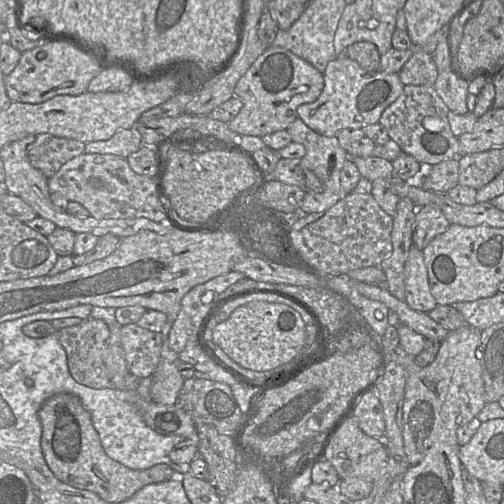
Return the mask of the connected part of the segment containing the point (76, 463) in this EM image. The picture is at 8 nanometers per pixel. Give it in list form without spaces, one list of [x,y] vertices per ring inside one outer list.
[[[58,393],[51,396],[40,407],[38,416],[42,425],[42,453],[53,474],[62,482],[92,491],[107,502],[124,502],[146,485],[169,481],[177,476],[167,464],[133,470],[110,458],[102,447],[90,412],[76,395]]]

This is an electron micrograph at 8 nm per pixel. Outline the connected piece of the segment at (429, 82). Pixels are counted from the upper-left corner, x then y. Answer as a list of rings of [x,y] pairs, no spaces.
[[[415,48],[412,56],[402,66],[398,75],[404,86],[433,86],[437,79],[438,70],[432,59],[432,55],[420,48]]]

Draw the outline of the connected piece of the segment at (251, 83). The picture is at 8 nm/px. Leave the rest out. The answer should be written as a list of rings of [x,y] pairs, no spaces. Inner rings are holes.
[[[268,47],[251,65],[237,82],[233,95],[241,99],[243,106],[239,113],[228,122],[231,131],[241,135],[263,137],[279,130],[286,130],[298,117],[297,107],[304,103],[314,102],[324,87],[323,73],[306,60],[282,47]]]

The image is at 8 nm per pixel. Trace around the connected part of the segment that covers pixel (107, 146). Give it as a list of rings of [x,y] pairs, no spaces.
[[[135,128],[122,129],[110,139],[94,141],[85,144],[85,153],[113,154],[123,158],[136,152],[142,146],[142,141]]]

